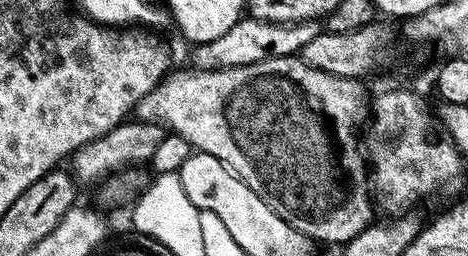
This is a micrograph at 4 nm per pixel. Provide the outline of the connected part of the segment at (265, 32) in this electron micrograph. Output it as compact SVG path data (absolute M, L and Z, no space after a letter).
M242 18L235 22L235 26L216 40L206 44L196 45L193 52L194 69L206 72L212 68L234 68L235 66L247 66L255 62L267 62L271 58L287 58L288 56L300 56L303 46L315 38L323 30L321 20L304 20L294 24L276 24L266 20L254 20Z

